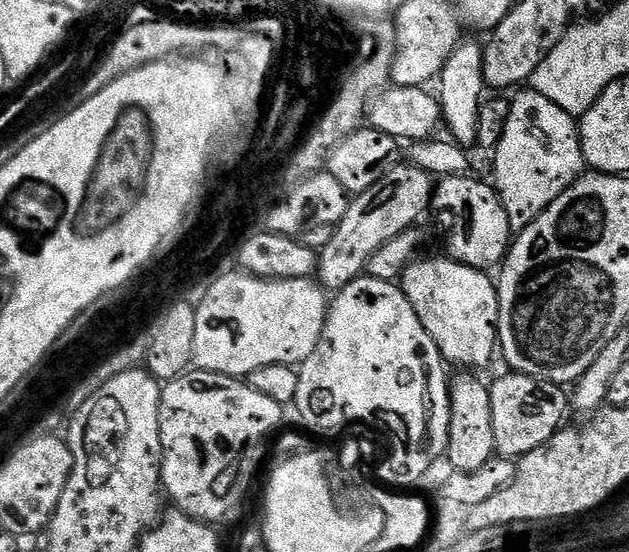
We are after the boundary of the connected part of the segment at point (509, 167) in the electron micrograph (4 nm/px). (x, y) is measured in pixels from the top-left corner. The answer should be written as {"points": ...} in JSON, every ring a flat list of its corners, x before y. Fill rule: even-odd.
{"points":[[519,90,514,95,515,100,510,101,509,122,505,122,505,134,498,146,493,149,495,156,493,187,505,206,505,214,509,214,512,229,522,230,528,228,549,205,557,202,557,198,561,198,565,190,569,190,569,186,573,186,575,180,584,175,585,165,576,117,566,113,544,95,532,90]]}

